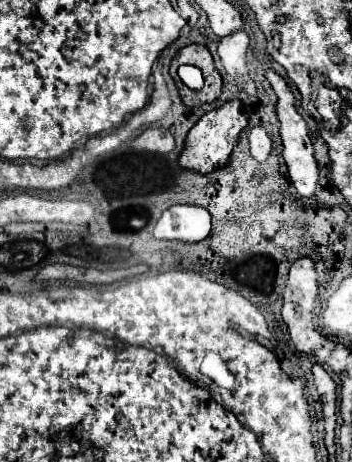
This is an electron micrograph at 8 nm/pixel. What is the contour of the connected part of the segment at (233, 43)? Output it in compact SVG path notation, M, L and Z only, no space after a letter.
M235 31L235 35L227 35L219 39L217 53L221 57L221 63L227 71L229 77L237 83L239 89L243 89L249 95L255 95L255 83L247 73L247 47L249 47L249 37L245 31Z

